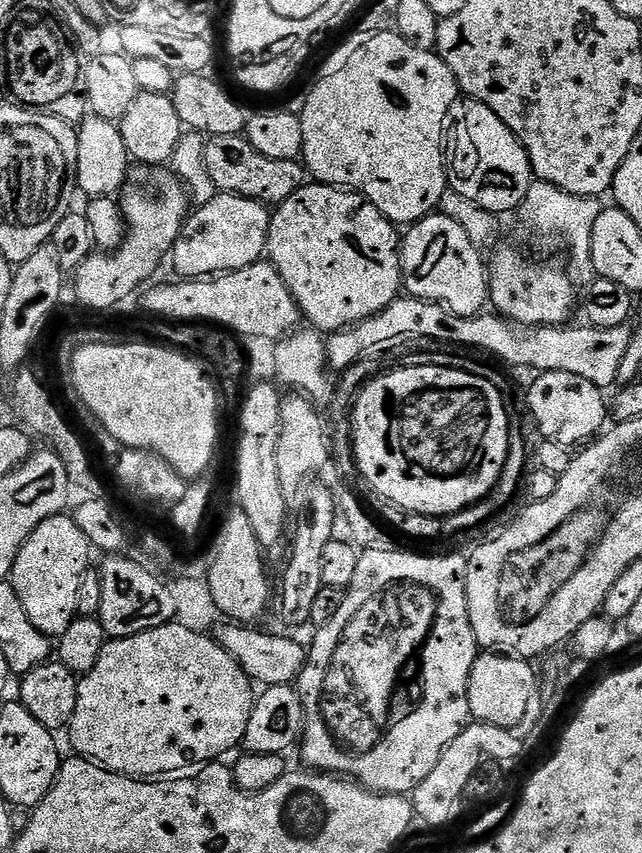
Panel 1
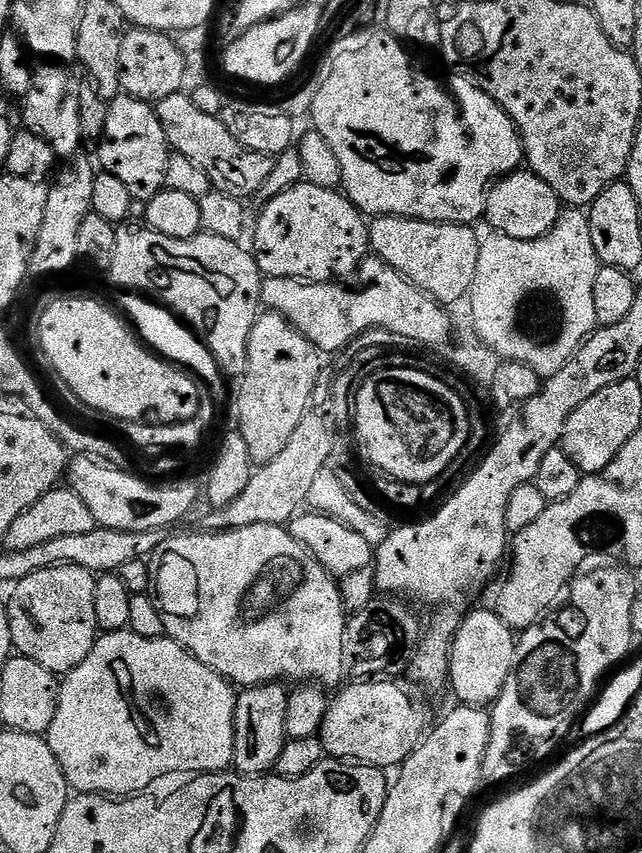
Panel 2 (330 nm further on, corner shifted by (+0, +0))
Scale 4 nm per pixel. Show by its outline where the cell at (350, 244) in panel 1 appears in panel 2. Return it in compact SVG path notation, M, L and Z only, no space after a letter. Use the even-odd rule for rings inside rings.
M301 182L290 190L278 194L263 206L265 208L261 210L260 217L256 220L257 226L260 227L260 236L253 238L251 247L254 249L256 264L265 277L294 278L306 280L309 284L340 282L348 278L344 276L351 277L369 255L369 221L364 213L348 201L343 191Z

